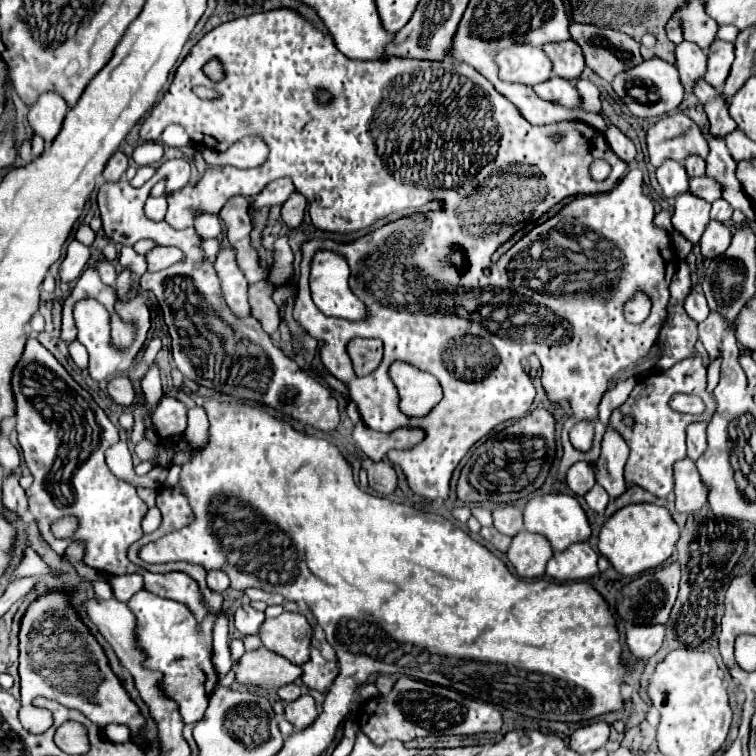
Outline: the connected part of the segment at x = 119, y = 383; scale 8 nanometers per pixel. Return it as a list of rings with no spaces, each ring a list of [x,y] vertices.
[[[122,374],[122,376],[116,376],[108,382],[108,394],[110,398],[116,402],[116,404],[122,404],[126,408],[130,408],[132,400],[135,399],[136,394],[131,382],[128,382],[128,378]]]

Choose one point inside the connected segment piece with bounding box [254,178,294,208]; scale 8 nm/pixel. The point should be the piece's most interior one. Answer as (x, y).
(279, 190)

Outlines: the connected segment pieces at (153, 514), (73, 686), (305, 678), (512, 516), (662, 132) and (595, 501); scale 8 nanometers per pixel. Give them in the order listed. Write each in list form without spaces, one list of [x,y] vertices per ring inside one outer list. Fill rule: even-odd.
[[[154,506],[154,508],[150,508],[150,510],[148,510],[148,514],[144,516],[144,524],[142,524],[144,534],[154,532],[158,526],[160,526],[160,510]]]
[[[52,590],[48,594],[38,596],[22,616],[18,638],[20,638],[20,666],[18,666],[18,672],[20,672],[20,686],[22,686],[20,688],[20,696],[22,696],[20,722],[22,722],[22,726],[26,724],[22,720],[22,710],[26,706],[32,706],[32,700],[36,696],[44,696],[48,700],[60,702],[66,708],[80,710],[88,720],[92,720],[98,726],[100,726],[100,722],[105,722],[105,726],[109,723],[124,724],[130,728],[132,742],[138,744],[138,746],[142,744],[142,736],[146,734],[146,718],[140,714],[140,708],[136,706],[136,702],[126,692],[120,678],[112,672],[112,668],[108,664],[108,658],[104,654],[104,648],[98,644],[98,640],[92,636],[90,628],[84,624],[78,610],[72,606],[68,590]],[[68,656],[74,656],[74,662],[70,662]]]
[[[318,648],[310,650],[310,660],[304,662],[300,668],[302,668],[300,680],[304,682],[304,686],[318,692],[326,692],[332,686],[334,678],[338,676],[336,662],[324,660]]]
[[[500,506],[492,510],[492,518],[494,518],[494,528],[506,536],[516,536],[524,526],[522,510],[516,506]]]
[[[682,112],[666,114],[646,132],[646,146],[652,166],[660,166],[664,158],[684,162],[688,154],[706,158],[708,144],[700,128]]]
[[[596,484],[596,486],[594,486],[594,488],[584,496],[584,500],[586,500],[586,504],[588,504],[594,512],[602,514],[602,512],[606,510],[606,506],[608,506],[610,496],[606,494],[606,490],[604,490],[600,484]]]

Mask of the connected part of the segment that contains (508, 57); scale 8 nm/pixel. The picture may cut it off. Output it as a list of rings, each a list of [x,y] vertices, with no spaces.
[[[516,44],[504,48],[496,56],[500,78],[508,82],[518,82],[524,86],[536,86],[552,76],[552,62],[546,58],[542,48],[530,44]]]

